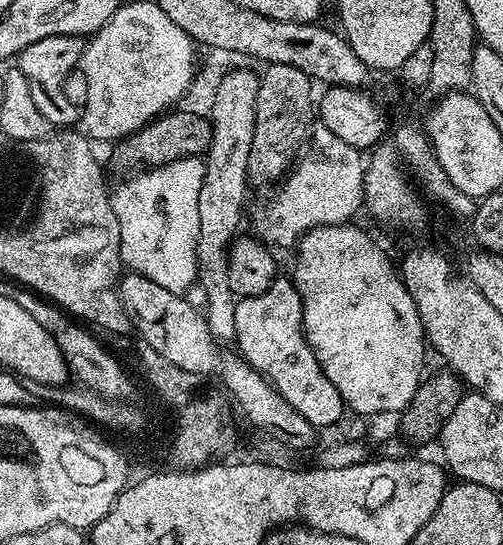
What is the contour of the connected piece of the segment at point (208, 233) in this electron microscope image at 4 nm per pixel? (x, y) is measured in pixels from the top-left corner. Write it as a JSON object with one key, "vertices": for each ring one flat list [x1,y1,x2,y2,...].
{"vertices":[[233,68,218,87,214,99,212,122,212,146,206,154,202,191,198,194,198,247,196,248,196,271,198,289,208,300,206,320,213,337,221,343,236,340,234,331,234,311,236,301,230,287,228,274,228,246,237,236,240,225,240,208,244,205,244,195,250,190,248,180,248,160,250,143,254,143,254,123,258,107,260,78,248,69]]}

